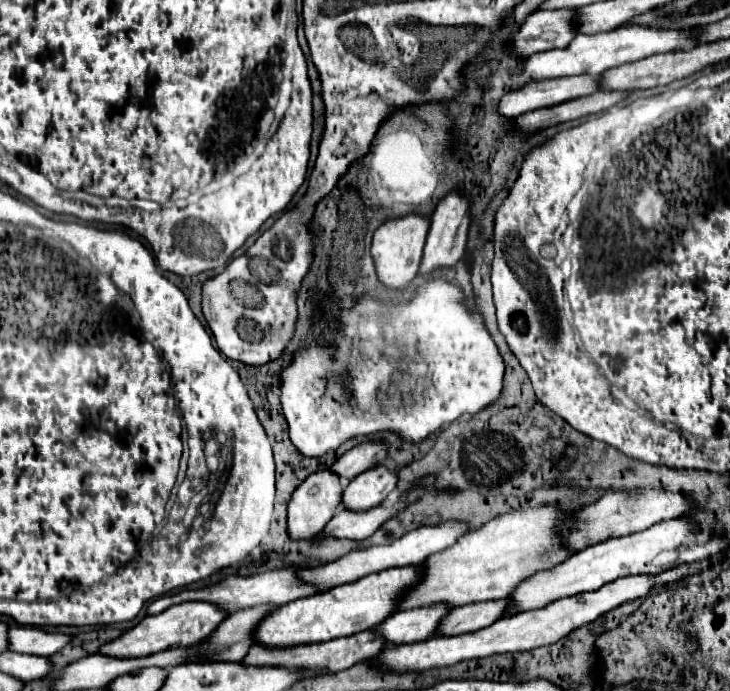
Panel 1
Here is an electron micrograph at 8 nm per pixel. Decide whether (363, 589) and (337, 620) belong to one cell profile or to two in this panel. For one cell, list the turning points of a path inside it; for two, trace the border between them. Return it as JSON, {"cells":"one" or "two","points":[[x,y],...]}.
{"cells":"one","points":[[346,603]]}

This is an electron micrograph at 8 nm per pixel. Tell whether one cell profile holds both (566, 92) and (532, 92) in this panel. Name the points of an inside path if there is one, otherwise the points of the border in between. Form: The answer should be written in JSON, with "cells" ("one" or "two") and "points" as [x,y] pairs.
{"cells":"one","points":[[548,94]]}

